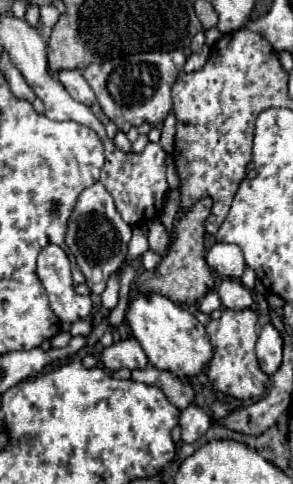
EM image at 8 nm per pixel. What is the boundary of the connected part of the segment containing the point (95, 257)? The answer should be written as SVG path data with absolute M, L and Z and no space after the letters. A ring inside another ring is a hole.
M100 182L92 184L90 188L86 188L78 196L78 202L72 210L72 216L68 218L66 246L76 256L76 262L80 266L92 294L102 294L108 278L112 274L116 274L118 270L122 270L122 266L126 262L130 238L132 238L132 228L122 220L122 216L116 210L110 194L106 192L106 188ZM94 272L102 272L102 278L98 276L98 280L92 280Z

